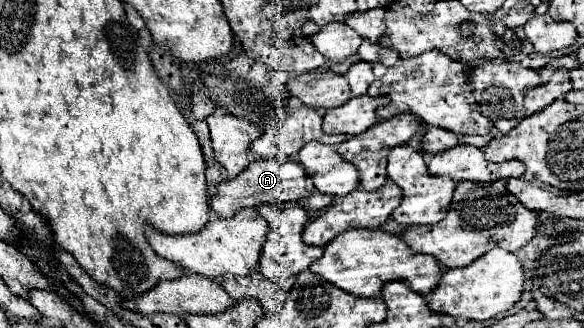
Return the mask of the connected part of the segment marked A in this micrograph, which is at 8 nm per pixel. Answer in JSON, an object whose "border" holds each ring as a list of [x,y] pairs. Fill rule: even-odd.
{"border":[[[277,158],[267,160],[255,160],[245,170],[237,174],[233,180],[225,180],[217,184],[213,196],[211,196],[211,210],[221,218],[231,218],[241,208],[253,208],[259,204],[283,204],[283,202],[297,202],[303,196],[311,196],[315,190],[311,178],[307,178],[307,172],[299,162],[287,160],[279,162]]]}

